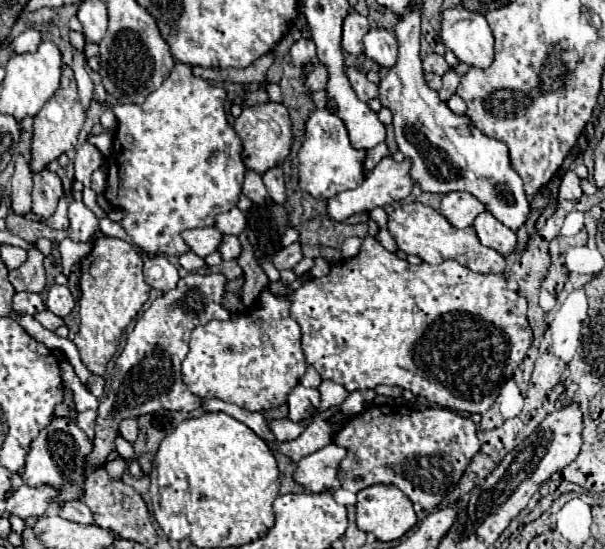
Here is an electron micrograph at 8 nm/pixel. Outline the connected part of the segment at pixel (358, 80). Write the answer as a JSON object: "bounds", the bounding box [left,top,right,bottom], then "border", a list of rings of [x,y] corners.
{"bounds":[345,68,381,112],"border":[[[347,68],[345,70],[347,76],[349,76],[349,82],[357,94],[359,100],[367,102],[367,106],[373,110],[373,112],[379,112],[381,110],[381,102],[379,102],[379,86],[369,82],[365,78],[365,72],[357,70],[357,68]]]}

